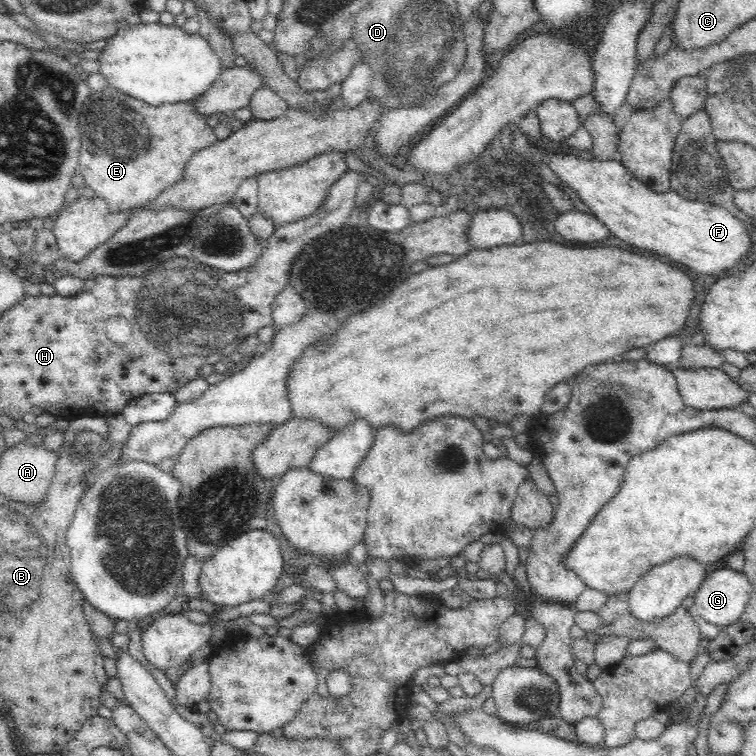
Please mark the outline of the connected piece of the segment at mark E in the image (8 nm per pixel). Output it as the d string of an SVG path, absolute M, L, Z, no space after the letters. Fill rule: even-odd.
M108 84L99 91L91 91L91 95L84 101L79 116L79 134L82 146L79 150L77 172L83 175L84 185L93 190L94 197L103 198L113 213L154 200L162 191L181 179L183 170L194 154L217 140L204 116L198 115L198 111L194 109L194 100L152 106Z

